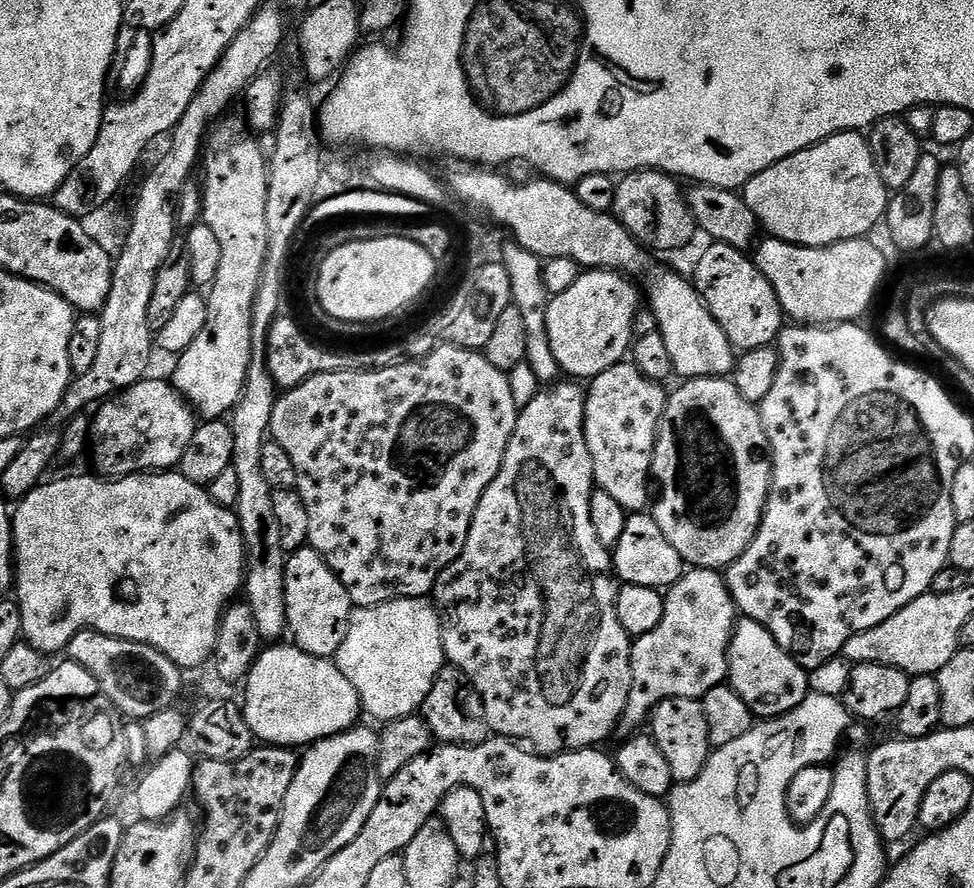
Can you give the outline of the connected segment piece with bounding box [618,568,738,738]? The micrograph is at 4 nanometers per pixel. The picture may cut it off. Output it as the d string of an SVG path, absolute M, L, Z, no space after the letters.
M692 568L685 571L677 584L667 589L664 597L664 613L662 614L662 622L658 622L658 626L654 626L654 630L650 630L650 634L642 634L635 637L632 642L632 685L630 686L630 698L626 702L624 712L620 716L618 732L621 737L627 738L637 731L636 728L640 723L647 721L651 717L653 708L657 708L666 698L694 698L700 700L714 686L725 683L728 675L728 647L732 641L732 630L736 626L738 619L738 609L736 603L732 601L732 595L728 589L727 579L717 569L714 568Z

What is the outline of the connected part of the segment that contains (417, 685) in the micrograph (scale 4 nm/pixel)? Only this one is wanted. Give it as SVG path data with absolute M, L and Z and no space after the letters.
M424 598L391 600L369 608L353 607L346 630L346 642L342 642L342 646L336 651L334 663L342 670L342 674L346 674L346 678L350 678L360 699L360 707L367 715L369 712L379 722L415 716L423 709L426 694L430 694L430 686L434 686L438 674L446 667L440 633L440 614Z

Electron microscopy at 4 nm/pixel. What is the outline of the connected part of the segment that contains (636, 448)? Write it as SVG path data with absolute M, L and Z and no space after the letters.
M631 362L610 366L610 370L593 376L586 388L584 433L594 462L595 487L611 494L629 514L643 513L649 507L652 455L669 398L664 388L663 383L646 379Z

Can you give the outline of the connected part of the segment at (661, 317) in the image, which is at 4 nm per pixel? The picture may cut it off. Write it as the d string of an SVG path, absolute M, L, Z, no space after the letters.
M664 272L656 276L646 288L646 300L654 318L658 318L658 331L666 338L673 373L684 380L697 380L707 376L731 377L738 359L737 349L731 342L710 310L704 305L695 283L676 272Z

